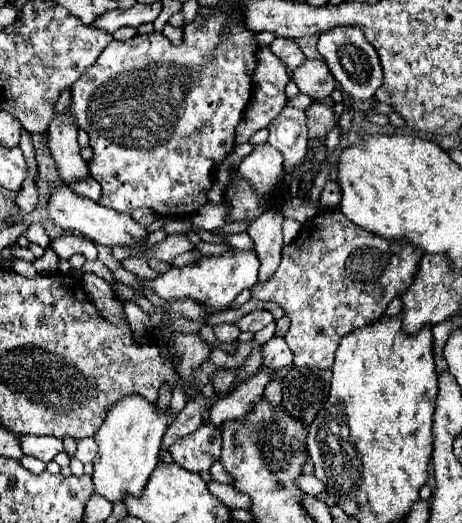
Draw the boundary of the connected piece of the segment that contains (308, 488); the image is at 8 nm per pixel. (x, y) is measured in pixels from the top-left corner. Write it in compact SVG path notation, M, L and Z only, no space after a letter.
M300 475L300 477L296 479L296 487L300 487L304 493L314 495L314 497L324 491L324 483L318 481L314 475Z

